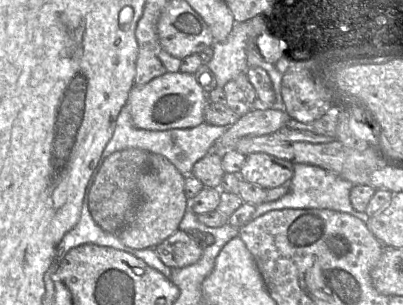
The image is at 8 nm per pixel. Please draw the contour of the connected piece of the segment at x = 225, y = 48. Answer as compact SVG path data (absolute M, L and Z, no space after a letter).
M235 22L224 42L215 42L212 45L213 56L207 63L213 73L217 87L224 85L240 73L246 73L248 45L247 22Z

